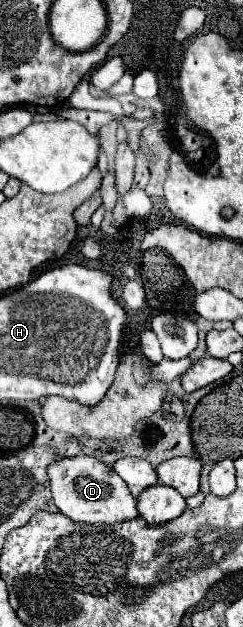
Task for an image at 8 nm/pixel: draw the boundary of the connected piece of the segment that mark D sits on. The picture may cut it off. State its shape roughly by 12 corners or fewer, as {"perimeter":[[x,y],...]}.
{"perimeter":[[92,456],[50,464],[58,510],[74,522],[118,524],[136,498]]}

